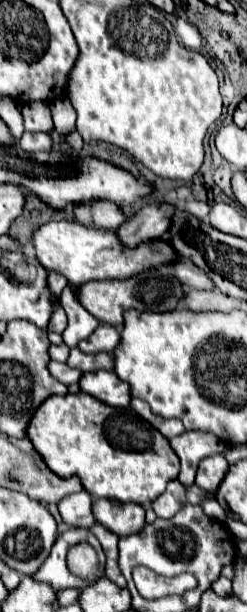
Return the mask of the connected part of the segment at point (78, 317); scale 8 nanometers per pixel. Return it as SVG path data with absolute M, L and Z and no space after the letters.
M68 285L62 295L60 295L60 303L68 315L68 327L62 333L64 343L68 347L76 347L82 339L90 337L90 333L94 333L94 329L100 325L98 319L92 313L86 313L86 309L82 307L82 303L78 301L78 291L76 287Z

